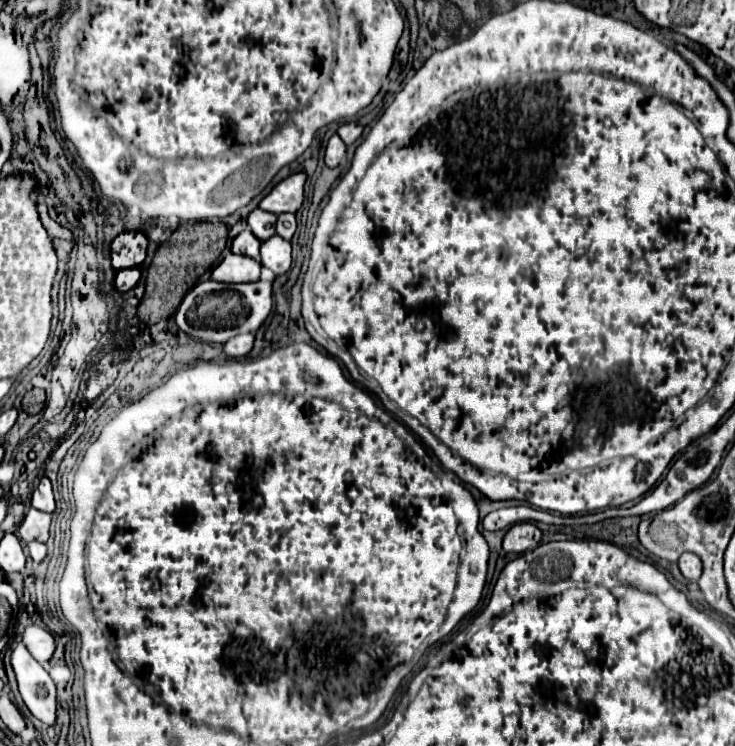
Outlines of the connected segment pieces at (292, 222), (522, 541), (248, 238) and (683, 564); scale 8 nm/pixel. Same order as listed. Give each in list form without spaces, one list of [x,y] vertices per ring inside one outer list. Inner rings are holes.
[[[284,213],[284,215],[278,215],[278,221],[276,221],[276,233],[280,237],[284,237],[286,241],[292,239],[296,231],[296,217],[292,213]]]
[[[516,523],[504,535],[504,551],[508,553],[524,553],[528,549],[536,549],[540,545],[542,531],[536,523]]]
[[[244,229],[240,235],[234,237],[232,241],[232,253],[236,255],[246,255],[246,257],[252,257],[252,259],[260,259],[258,253],[260,253],[260,241],[250,233],[250,229]]]
[[[684,553],[678,561],[678,567],[682,571],[682,575],[690,581],[698,581],[700,575],[702,575],[702,561],[698,555],[694,553]]]

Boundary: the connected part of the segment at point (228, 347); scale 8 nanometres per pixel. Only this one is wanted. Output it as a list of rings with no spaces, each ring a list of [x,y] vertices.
[[[244,333],[244,337],[232,337],[232,341],[228,341],[224,345],[224,353],[228,357],[244,357],[250,353],[254,343],[254,335],[252,333]]]

